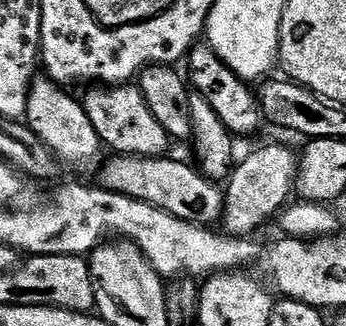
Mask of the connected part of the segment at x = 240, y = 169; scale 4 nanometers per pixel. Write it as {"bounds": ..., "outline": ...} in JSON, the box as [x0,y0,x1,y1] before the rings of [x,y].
{"bounds":[220,144,300,238],"outline":[[[270,144],[267,148],[258,148],[251,156],[241,157],[240,163],[231,171],[224,188],[226,206],[222,209],[220,221],[225,235],[250,238],[265,220],[279,215],[287,207],[298,183],[300,156],[282,144]]]}

